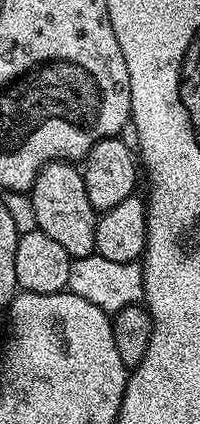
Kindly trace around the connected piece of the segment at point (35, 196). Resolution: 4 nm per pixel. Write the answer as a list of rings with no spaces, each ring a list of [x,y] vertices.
[[[63,160],[50,162],[39,170],[34,185],[28,193],[32,200],[32,208],[36,212],[37,229],[42,230],[64,252],[68,252],[71,259],[83,258],[95,253],[96,224],[98,214],[92,208],[92,200],[88,200],[88,188],[84,188],[82,170],[73,161]]]

